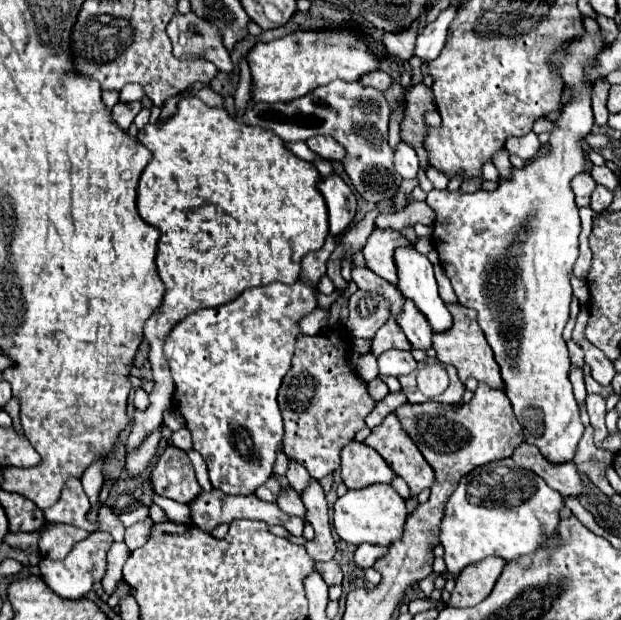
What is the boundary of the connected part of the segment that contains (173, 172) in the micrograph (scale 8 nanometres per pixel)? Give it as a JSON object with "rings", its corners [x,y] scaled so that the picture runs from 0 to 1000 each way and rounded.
{"rings":[[[320,158],[291,161],[279,190],[262,200],[240,200],[227,213],[224,226],[243,242],[246,255],[224,287],[221,339],[237,361],[259,374],[253,439],[266,458],[266,477],[262,490],[233,519],[233,545],[243,555],[240,584],[246,594],[246,629],[240,632],[237,661],[217,661],[214,668],[211,700],[201,716],[205,732],[221,726],[233,706],[262,684],[262,665],[279,652],[282,616],[262,574],[266,539],[304,503],[366,490],[398,465],[440,455],[472,458],[485,435],[485,416],[514,403],[530,377],[527,332],[510,303],[517,294],[514,274],[504,261],[478,255],[440,213],[369,190],[366,177],[340,174]]]}

